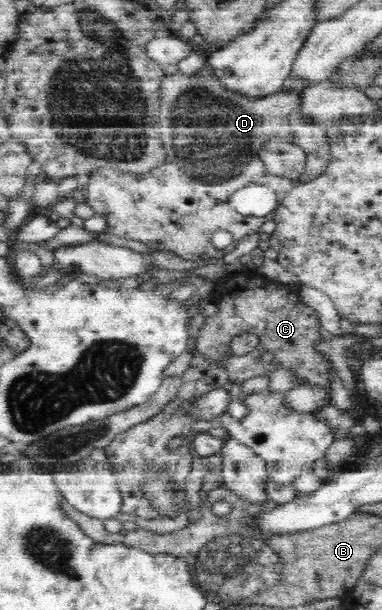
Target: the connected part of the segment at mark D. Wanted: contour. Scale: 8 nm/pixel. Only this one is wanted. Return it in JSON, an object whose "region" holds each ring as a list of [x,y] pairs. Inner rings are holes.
{"region":[[[202,52],[204,56],[204,68],[193,75],[177,72],[163,77],[160,89],[160,112],[158,117],[159,139],[165,144],[167,157],[165,161],[156,168],[150,169],[142,174],[119,172],[115,169],[96,169],[88,184],[85,185],[87,192],[87,203],[97,215],[104,215],[107,221],[104,233],[113,234],[127,240],[138,241],[161,250],[169,250],[176,253],[178,257],[187,261],[207,261],[211,257],[221,259],[231,253],[239,240],[245,235],[260,233],[260,227],[265,221],[273,220],[274,214],[267,213],[264,217],[253,217],[241,215],[230,205],[229,198],[242,187],[247,185],[265,185],[271,193],[275,193],[277,205],[297,185],[311,181],[313,178],[325,173],[330,161],[329,135],[327,128],[318,126],[315,122],[307,120],[303,114],[301,93],[291,91],[279,91],[272,96],[245,97],[241,93],[231,93],[221,84],[221,80],[213,75],[213,68],[209,65],[210,52]],[[273,140],[294,142],[305,151],[307,167],[297,179],[273,175],[260,157],[257,151],[264,143]],[[171,163],[175,169],[185,173],[171,173]],[[227,231],[233,236],[233,242],[223,249],[214,247],[211,243],[213,233]]]}

